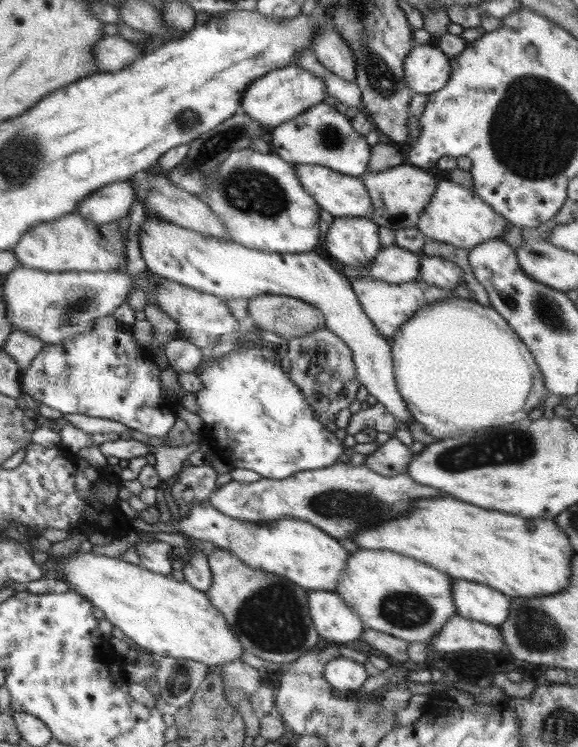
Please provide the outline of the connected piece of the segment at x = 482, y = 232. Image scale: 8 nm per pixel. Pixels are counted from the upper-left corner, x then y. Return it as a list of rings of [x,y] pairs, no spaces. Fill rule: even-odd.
[[[447,178],[440,180],[436,186],[436,194],[432,194],[427,207],[419,214],[415,226],[428,240],[446,242],[452,246],[468,251],[488,240],[503,240],[506,220],[500,212],[496,212],[484,202],[476,190],[459,186]]]

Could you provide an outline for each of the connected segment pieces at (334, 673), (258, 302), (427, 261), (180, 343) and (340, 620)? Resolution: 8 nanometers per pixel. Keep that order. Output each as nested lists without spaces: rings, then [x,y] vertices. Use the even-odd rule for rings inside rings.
[[[340,657],[330,660],[324,666],[323,677],[339,696],[350,697],[369,677],[369,669],[360,665],[354,658],[350,660]]]
[[[260,295],[249,298],[247,316],[254,322],[254,325],[264,330],[277,333],[282,339],[295,339],[306,334],[314,332],[316,329],[325,328],[325,317],[323,313],[298,298],[292,298],[286,295]]]
[[[422,254],[419,278],[416,280],[427,282],[432,286],[450,289],[463,281],[465,268],[444,260],[444,258],[426,256]]]
[[[178,335],[165,344],[165,352],[168,357],[168,367],[176,372],[192,372],[204,360],[207,351],[192,344],[185,335]]]
[[[310,590],[308,592],[308,613],[312,617],[314,630],[324,640],[359,642],[365,632],[360,617],[348,608],[340,595],[334,591]]]

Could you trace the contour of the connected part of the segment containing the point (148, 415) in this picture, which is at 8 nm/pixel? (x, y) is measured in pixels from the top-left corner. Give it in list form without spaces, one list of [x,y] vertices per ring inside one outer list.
[[[112,316],[98,318],[92,330],[67,338],[61,344],[45,345],[30,366],[22,372],[20,390],[28,394],[36,402],[41,402],[63,414],[85,414],[100,418],[109,418],[125,424],[136,430],[140,435],[149,437],[164,437],[177,419],[174,408],[178,400],[166,401],[162,395],[160,372],[158,366],[150,358],[148,350],[138,346],[131,335],[131,328],[116,322]]]

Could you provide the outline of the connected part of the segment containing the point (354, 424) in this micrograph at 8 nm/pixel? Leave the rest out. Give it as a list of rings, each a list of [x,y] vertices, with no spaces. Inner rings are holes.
[[[376,403],[370,405],[366,410],[360,409],[359,412],[351,414],[349,424],[345,429],[347,434],[354,436],[363,428],[373,428],[377,432],[391,432],[395,434],[395,431],[401,428],[401,425],[384,405]]]

